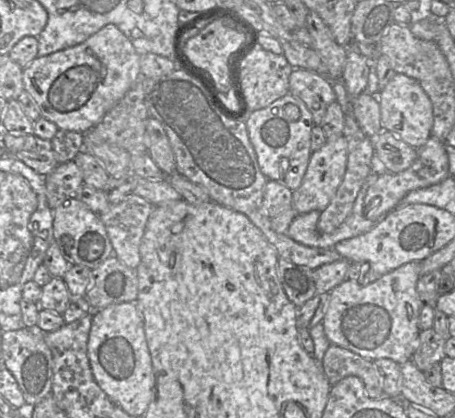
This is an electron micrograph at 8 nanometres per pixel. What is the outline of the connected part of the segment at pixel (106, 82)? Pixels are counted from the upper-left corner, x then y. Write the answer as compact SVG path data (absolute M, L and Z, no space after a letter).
M107 24L80 44L36 57L23 69L24 92L37 105L40 117L55 123L60 130L86 133L101 121L139 79L140 58L141 54L130 39L116 25Z

